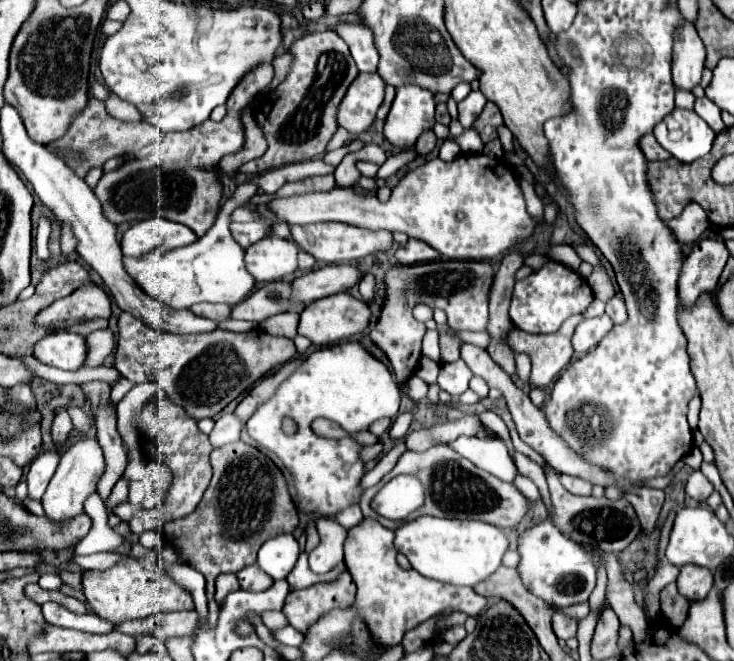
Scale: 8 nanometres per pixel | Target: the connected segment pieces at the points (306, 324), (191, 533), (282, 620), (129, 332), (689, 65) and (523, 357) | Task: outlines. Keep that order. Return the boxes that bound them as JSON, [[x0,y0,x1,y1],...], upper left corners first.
[[298,292,372,346],[162,456,298,598],[262,612,288,632],[114,312,296,418],[672,20,704,90],[512,352,530,386]]

